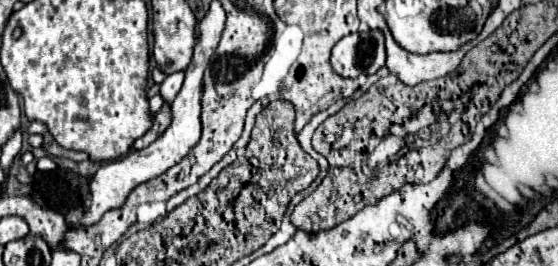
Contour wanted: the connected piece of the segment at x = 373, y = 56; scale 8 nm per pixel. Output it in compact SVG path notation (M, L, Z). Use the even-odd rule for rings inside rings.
M378 30L344 36L332 50L332 68L342 78L374 74L384 66L384 36Z

